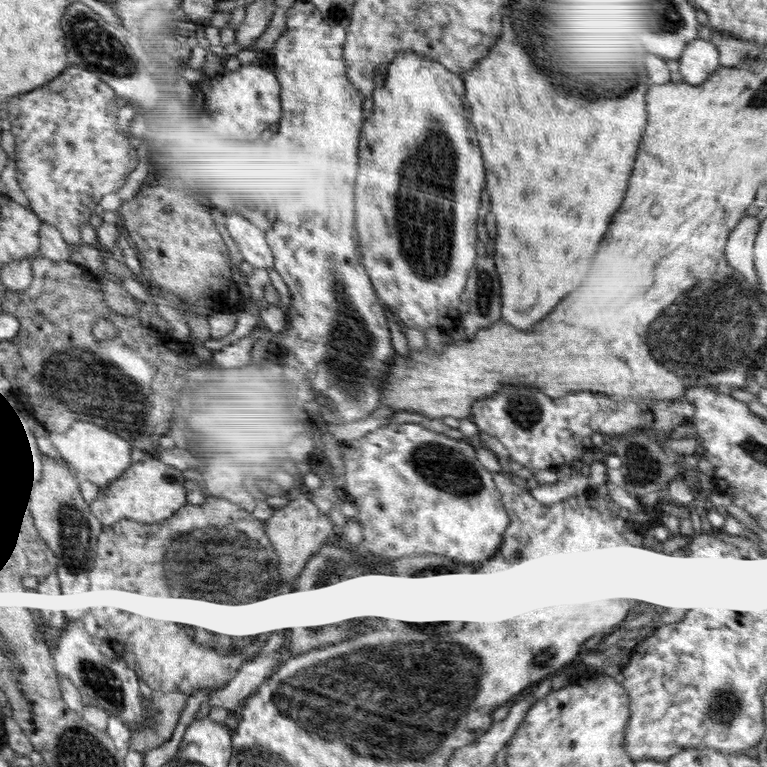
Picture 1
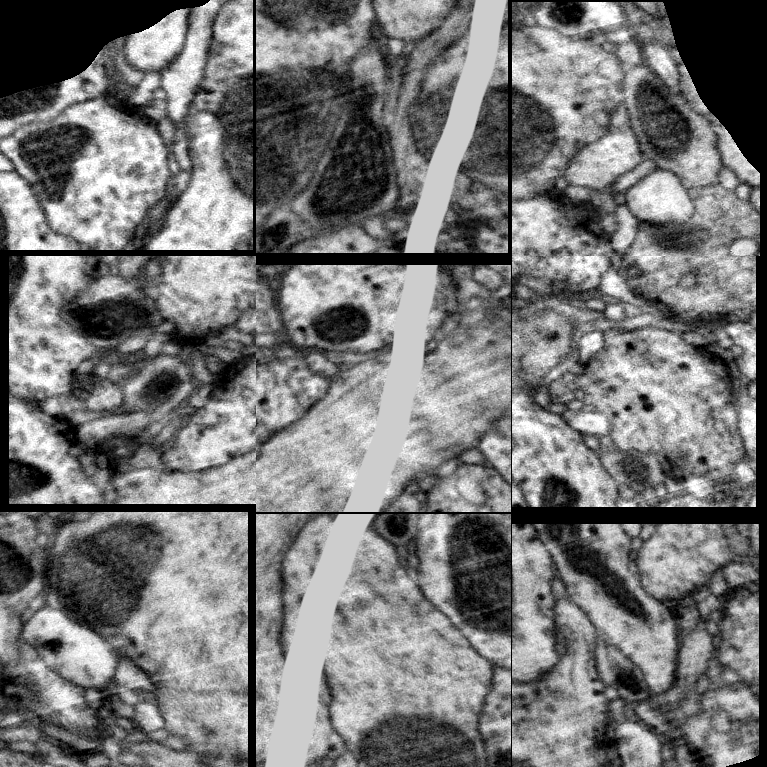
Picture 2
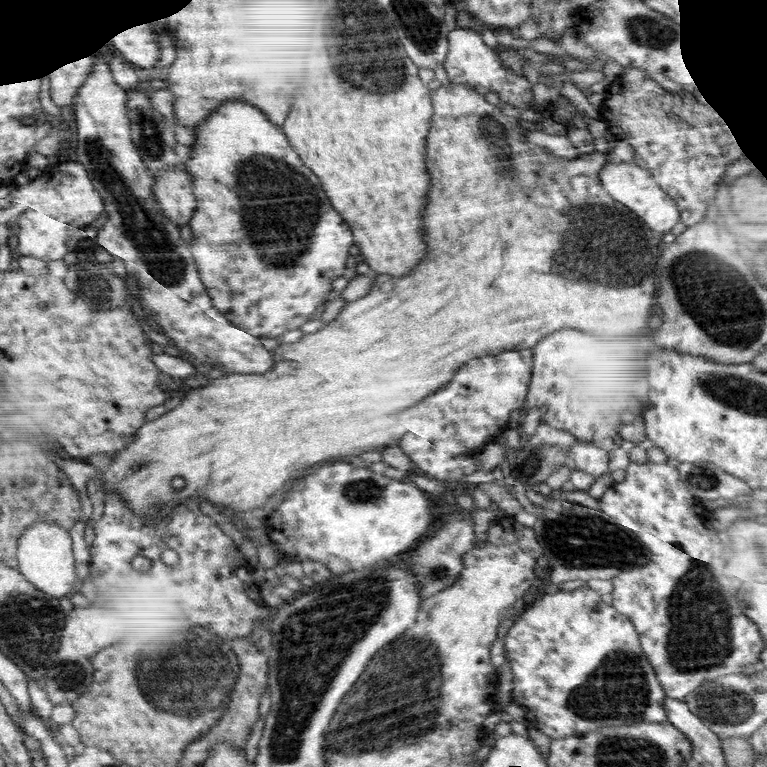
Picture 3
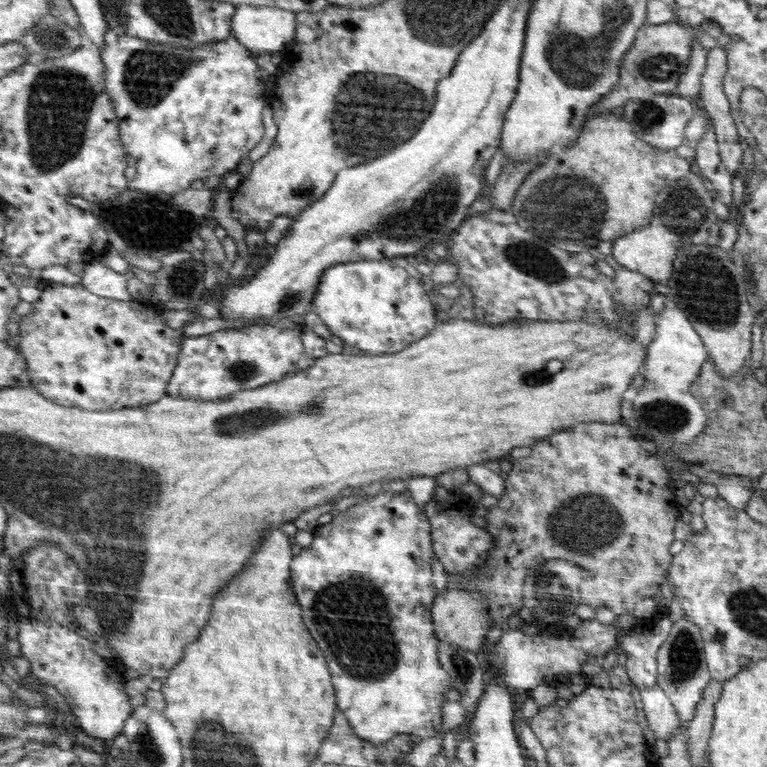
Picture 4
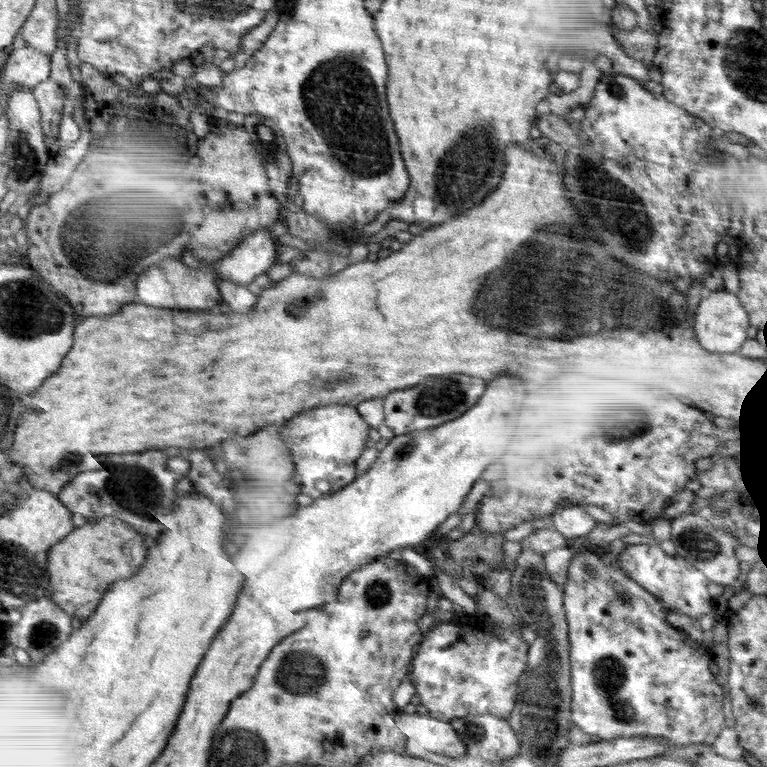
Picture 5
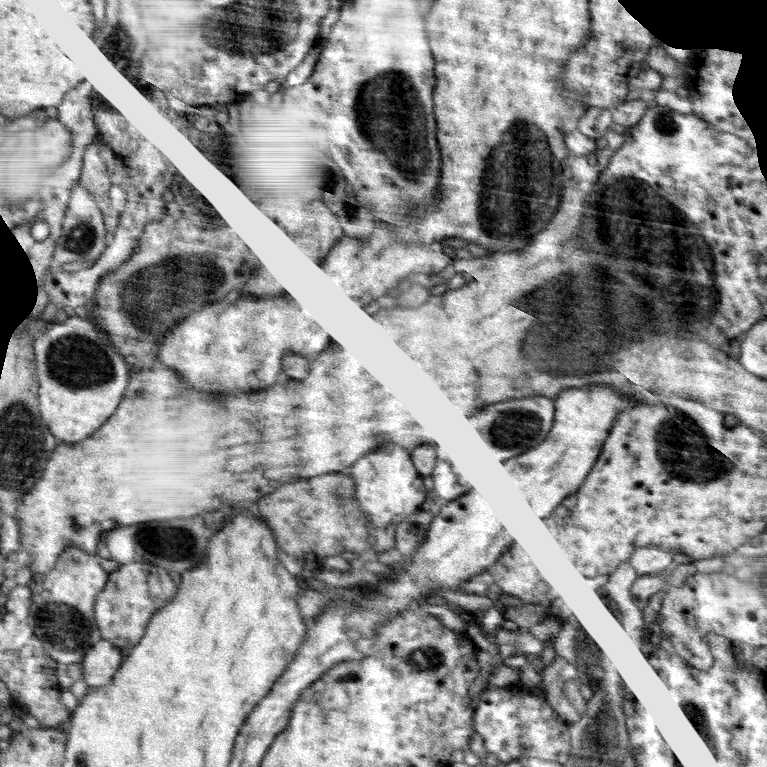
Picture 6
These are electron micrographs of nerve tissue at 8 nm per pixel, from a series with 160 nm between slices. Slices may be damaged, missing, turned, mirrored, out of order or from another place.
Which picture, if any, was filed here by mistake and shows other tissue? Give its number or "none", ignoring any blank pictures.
none

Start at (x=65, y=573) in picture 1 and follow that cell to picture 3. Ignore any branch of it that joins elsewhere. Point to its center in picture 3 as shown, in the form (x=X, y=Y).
(x=15, y=607)

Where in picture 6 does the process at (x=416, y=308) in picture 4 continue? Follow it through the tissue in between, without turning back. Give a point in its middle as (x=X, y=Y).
(x=389, y=488)

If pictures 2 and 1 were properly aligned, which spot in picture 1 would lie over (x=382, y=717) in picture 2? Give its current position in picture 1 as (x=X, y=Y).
(x=595, y=86)

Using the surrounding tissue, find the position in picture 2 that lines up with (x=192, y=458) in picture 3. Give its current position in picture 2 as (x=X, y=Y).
(x=530, y=330)

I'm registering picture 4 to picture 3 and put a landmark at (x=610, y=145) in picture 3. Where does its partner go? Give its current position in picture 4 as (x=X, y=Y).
(x=0, y=576)

